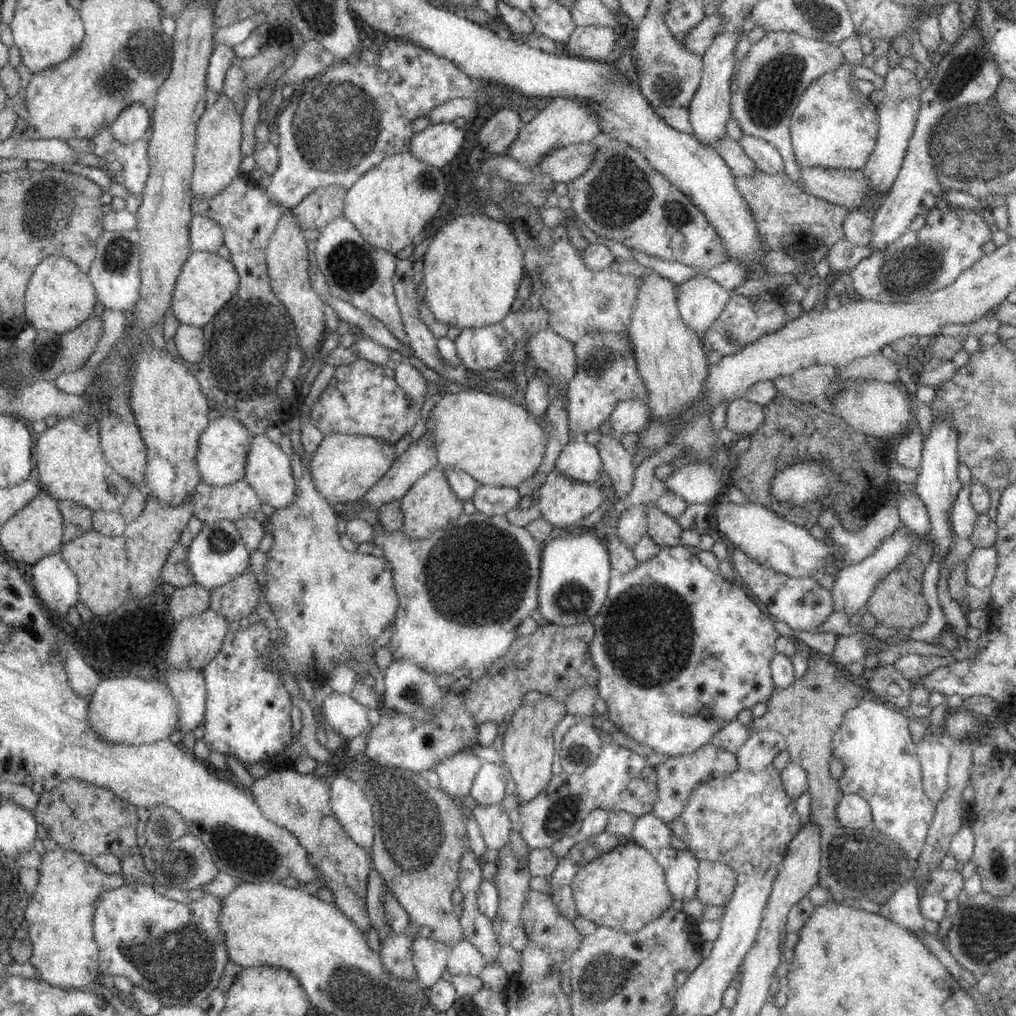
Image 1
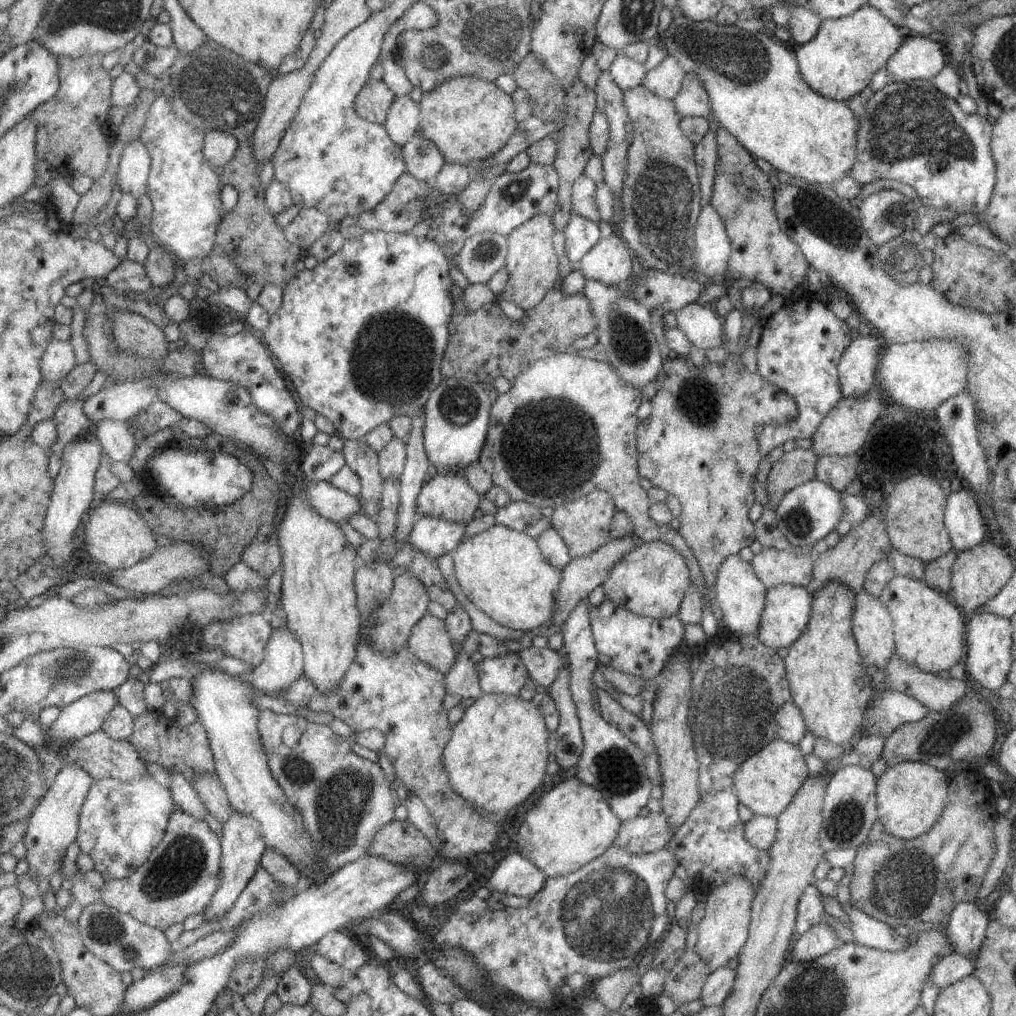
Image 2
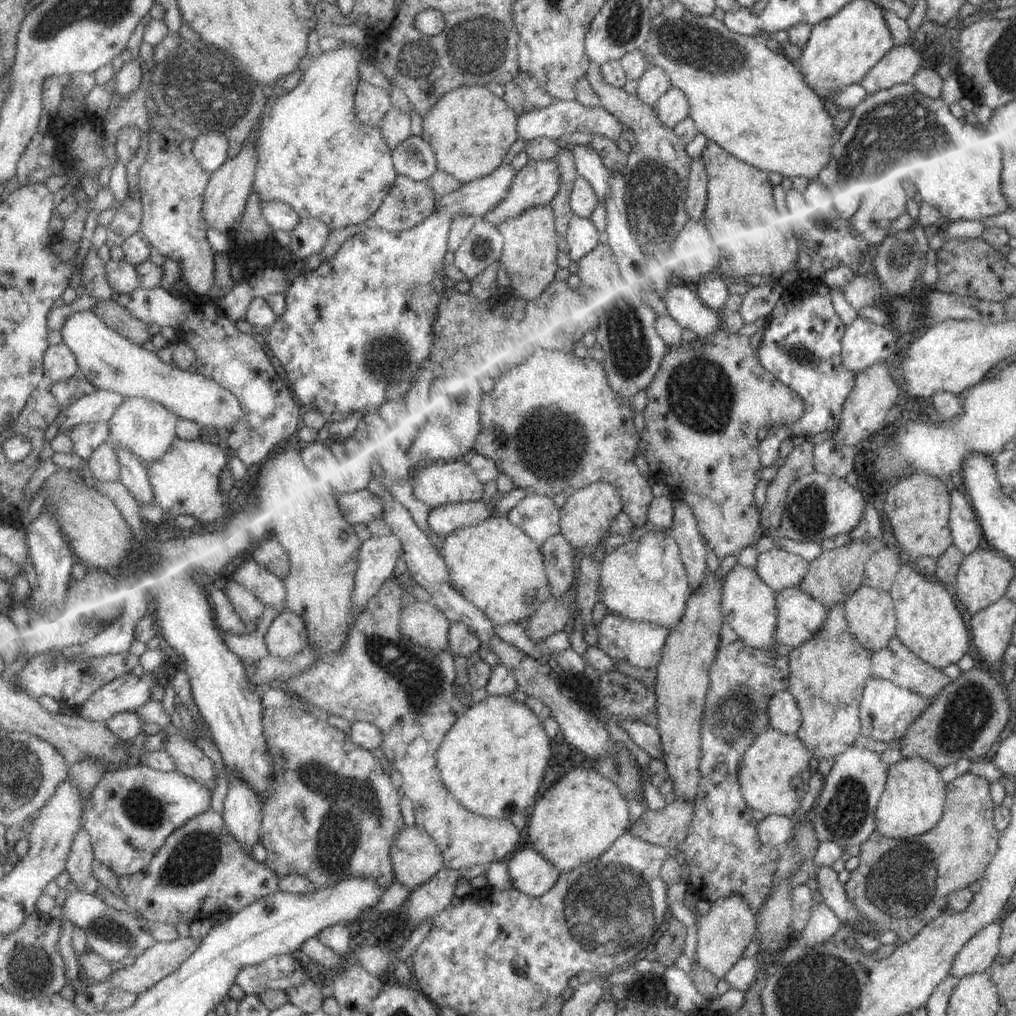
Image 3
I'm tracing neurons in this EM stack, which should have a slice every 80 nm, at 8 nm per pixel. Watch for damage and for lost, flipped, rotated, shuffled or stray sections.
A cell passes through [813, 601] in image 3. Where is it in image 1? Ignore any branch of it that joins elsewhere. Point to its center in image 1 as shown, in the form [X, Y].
[223, 446]

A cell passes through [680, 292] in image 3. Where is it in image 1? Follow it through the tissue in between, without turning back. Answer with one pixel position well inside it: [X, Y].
[342, 712]

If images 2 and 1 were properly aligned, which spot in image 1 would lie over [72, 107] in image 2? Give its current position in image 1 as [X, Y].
[1009, 824]

